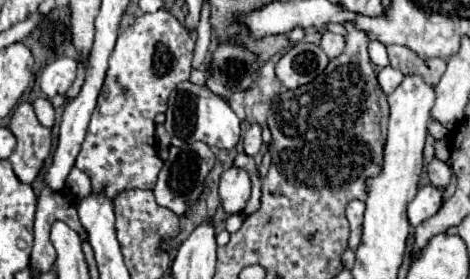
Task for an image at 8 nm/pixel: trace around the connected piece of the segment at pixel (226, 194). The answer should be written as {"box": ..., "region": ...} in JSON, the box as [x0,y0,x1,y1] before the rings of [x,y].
{"box":[219,167,251,213],"region":[[[231,167],[221,175],[219,197],[227,213],[241,213],[251,193],[251,177],[247,169]]]}

